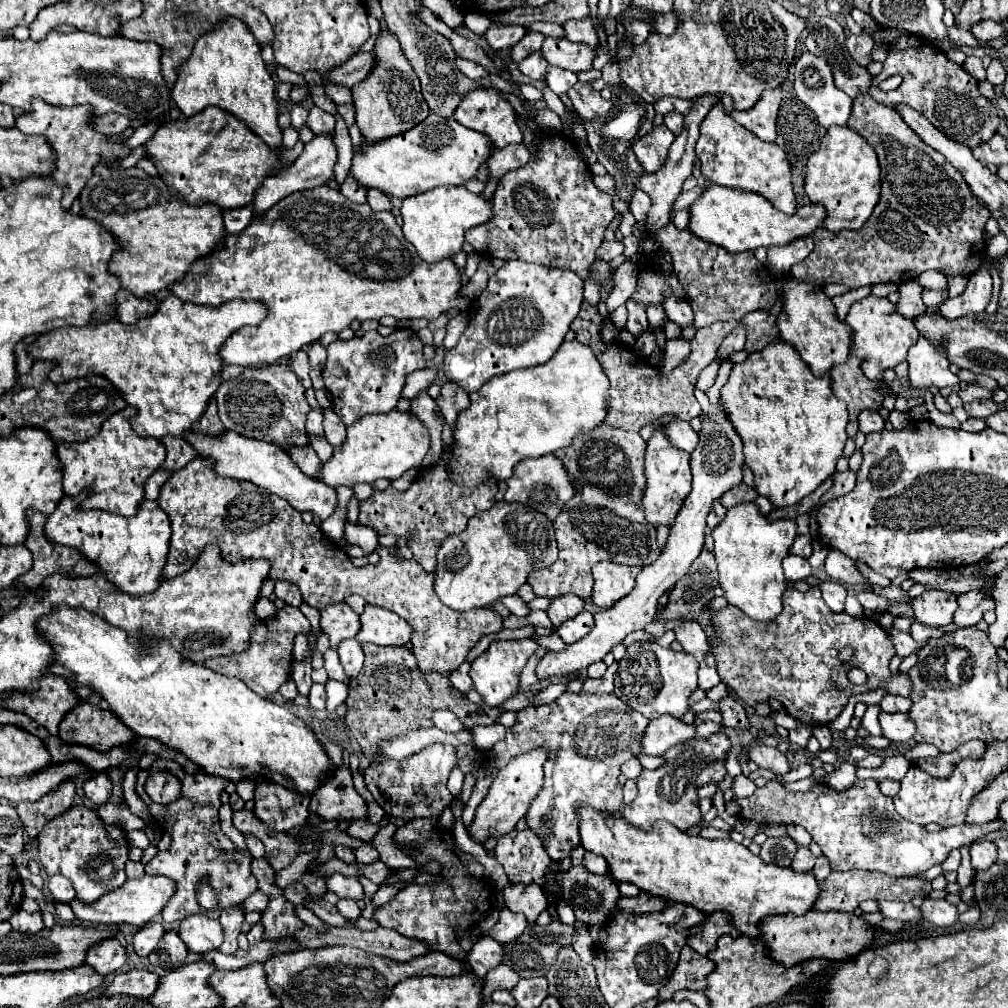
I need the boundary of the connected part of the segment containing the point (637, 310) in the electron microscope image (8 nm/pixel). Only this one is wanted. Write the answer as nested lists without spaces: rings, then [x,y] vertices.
[[[627,300],[627,310],[629,310],[629,318],[627,318],[627,330],[633,334],[633,336],[639,336],[641,332],[645,332],[649,328],[649,322],[647,322],[647,314],[645,314],[645,306],[641,306],[641,302],[633,302]]]

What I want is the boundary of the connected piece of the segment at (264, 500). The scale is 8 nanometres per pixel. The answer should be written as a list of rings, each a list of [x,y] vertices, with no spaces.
[[[195,458],[189,466],[173,472],[161,486],[157,504],[169,516],[173,528],[163,578],[175,578],[187,572],[207,544],[219,546],[221,558],[231,564],[265,558],[271,562],[267,578],[297,584],[303,602],[317,610],[343,602],[351,594],[359,594],[369,604],[387,608],[405,618],[413,626],[413,654],[421,672],[455,670],[483,636],[503,630],[503,618],[491,606],[467,612],[449,610],[433,590],[435,574],[423,570],[415,560],[397,562],[389,548],[377,548],[381,556],[377,566],[367,564],[355,568],[345,550],[339,550],[327,540],[317,524],[303,522],[301,514],[293,510],[289,502],[251,482],[213,474],[211,466],[213,462],[207,458]]]

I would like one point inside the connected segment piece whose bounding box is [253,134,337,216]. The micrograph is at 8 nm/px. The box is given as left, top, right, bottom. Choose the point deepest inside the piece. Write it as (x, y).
(315, 165)

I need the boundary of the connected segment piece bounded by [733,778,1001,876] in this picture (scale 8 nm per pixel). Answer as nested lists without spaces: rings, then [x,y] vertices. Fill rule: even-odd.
[[[859,778],[853,782],[851,788],[843,792],[837,792],[821,784],[817,784],[811,792],[791,792],[779,782],[767,782],[767,786],[757,788],[755,794],[751,794],[749,798],[733,796],[733,800],[741,808],[737,814],[741,820],[763,824],[763,826],[765,824],[801,824],[813,836],[813,840],[821,846],[833,870],[879,870],[889,876],[917,876],[935,864],[943,864],[951,850],[961,848],[961,846],[971,846],[975,840],[979,840],[981,836],[989,832],[995,832],[1001,826],[999,820],[993,820],[983,826],[961,824],[953,828],[943,828],[939,832],[927,832],[923,826],[911,824],[909,820],[901,818],[893,808],[893,800],[881,794],[875,780],[859,780]]]

